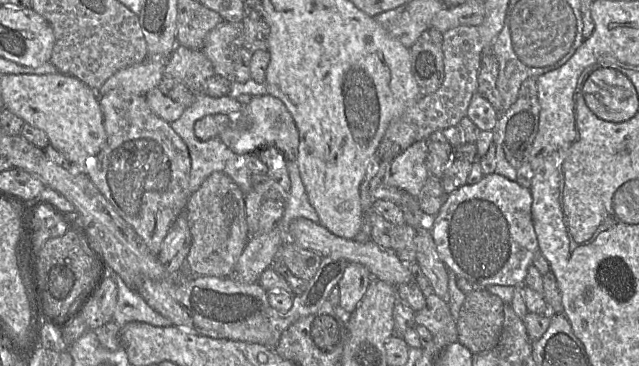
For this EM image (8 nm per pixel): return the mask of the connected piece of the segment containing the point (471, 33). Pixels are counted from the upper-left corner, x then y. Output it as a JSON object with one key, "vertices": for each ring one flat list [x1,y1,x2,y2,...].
{"vertices":[[458,26,458,27,452,28,452,29,448,30,448,31,444,32,443,36,442,36,442,50,443,50,443,57,444,57,444,81,443,81,442,85,434,93,428,94,428,95,422,95,420,97,420,99,413,106,406,109,404,111,404,113,402,115,400,115,399,117,394,118,390,122,390,124,388,126,388,129,386,130,386,133,385,133,385,135,384,135,380,145,379,145,378,151,377,151,377,157,384,164,384,174,385,174,386,166,398,154,400,154,401,152,406,150,413,143,415,143,417,141,421,141,421,140,426,140,435,131,443,131,444,129,446,129,448,127,458,126,461,119,463,117,467,116,467,110,468,110,469,104,471,102,471,99,472,99,473,95,475,95,477,93,478,73,479,73,479,70,480,70,481,59,482,59,482,55,483,55,483,47,482,47,482,43,481,43,481,40,480,40,478,27,477,26]]}

